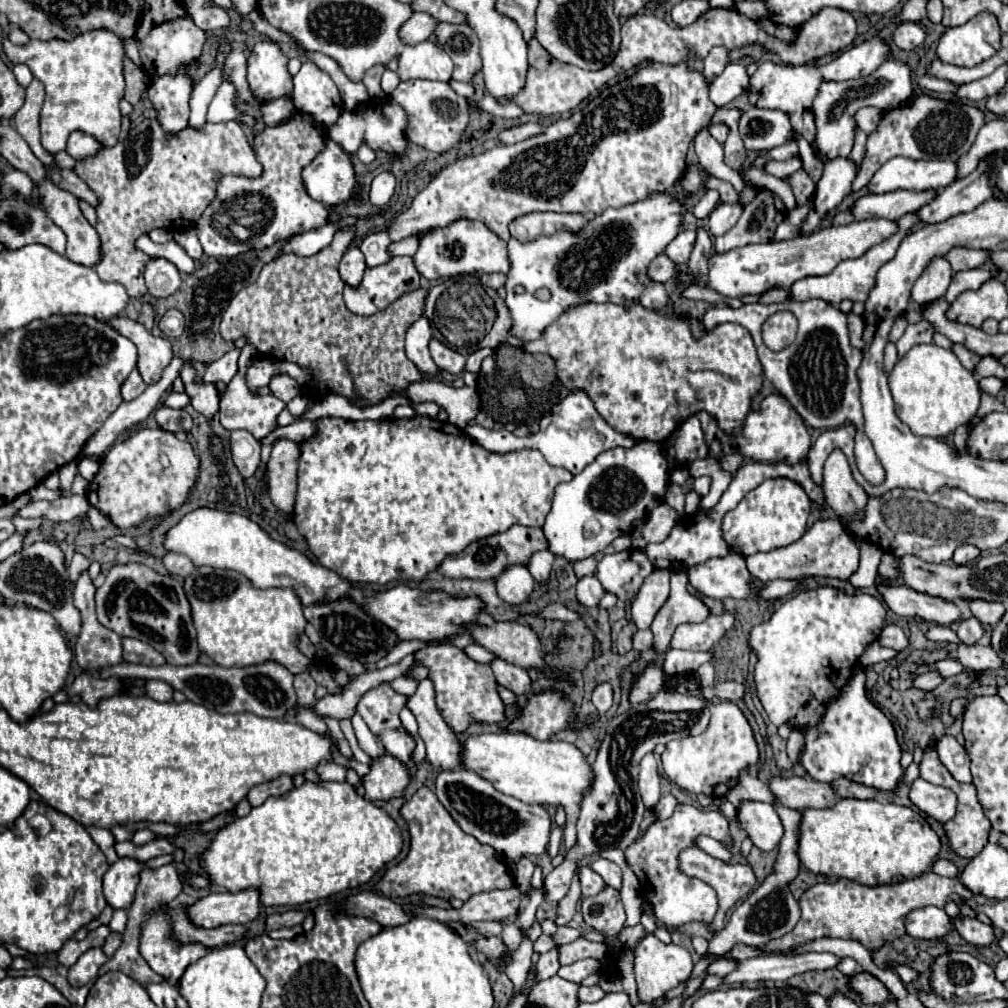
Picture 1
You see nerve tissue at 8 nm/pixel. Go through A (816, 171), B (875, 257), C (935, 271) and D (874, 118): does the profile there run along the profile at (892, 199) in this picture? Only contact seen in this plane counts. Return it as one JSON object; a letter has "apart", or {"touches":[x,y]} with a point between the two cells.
{"A":"apart","B":{"touches":[906,215]},"C":"apart","D":"apart"}

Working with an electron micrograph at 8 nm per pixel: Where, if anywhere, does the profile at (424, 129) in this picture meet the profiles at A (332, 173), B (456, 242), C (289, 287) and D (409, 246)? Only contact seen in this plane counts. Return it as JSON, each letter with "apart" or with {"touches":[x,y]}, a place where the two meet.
{"A":"apart","B":"apart","C":"apart","D":"apart"}

